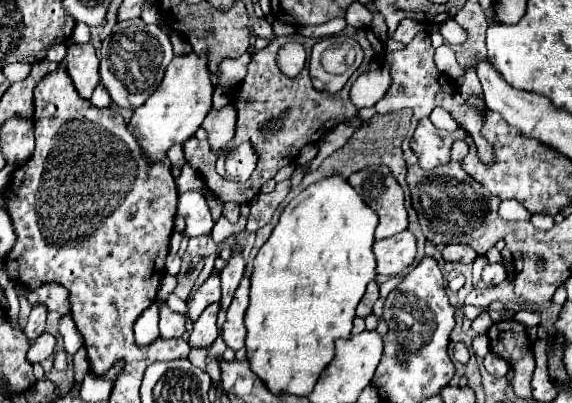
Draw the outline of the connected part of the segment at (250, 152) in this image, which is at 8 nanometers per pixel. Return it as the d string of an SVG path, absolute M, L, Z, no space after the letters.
M242 142L234 150L228 152L226 162L224 162L224 178L232 182L244 182L252 176L256 168L256 150L250 142Z

